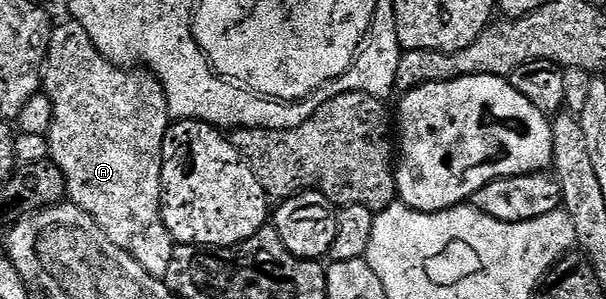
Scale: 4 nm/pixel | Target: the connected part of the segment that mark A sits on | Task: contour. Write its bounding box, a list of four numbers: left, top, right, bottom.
[42,21,174,277]

